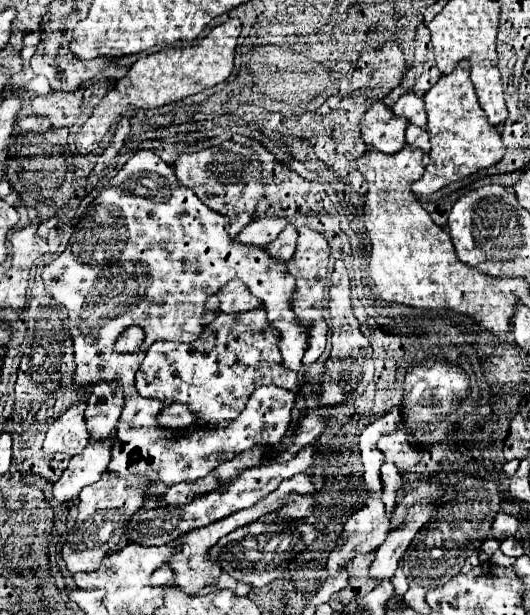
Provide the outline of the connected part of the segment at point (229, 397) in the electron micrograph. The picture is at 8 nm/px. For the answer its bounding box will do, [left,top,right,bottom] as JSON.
[135,280,299,422]

